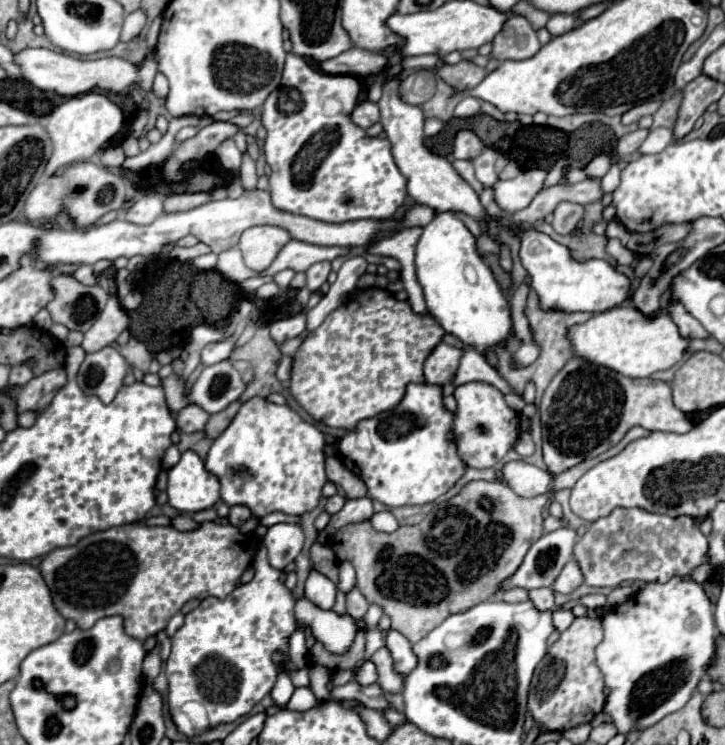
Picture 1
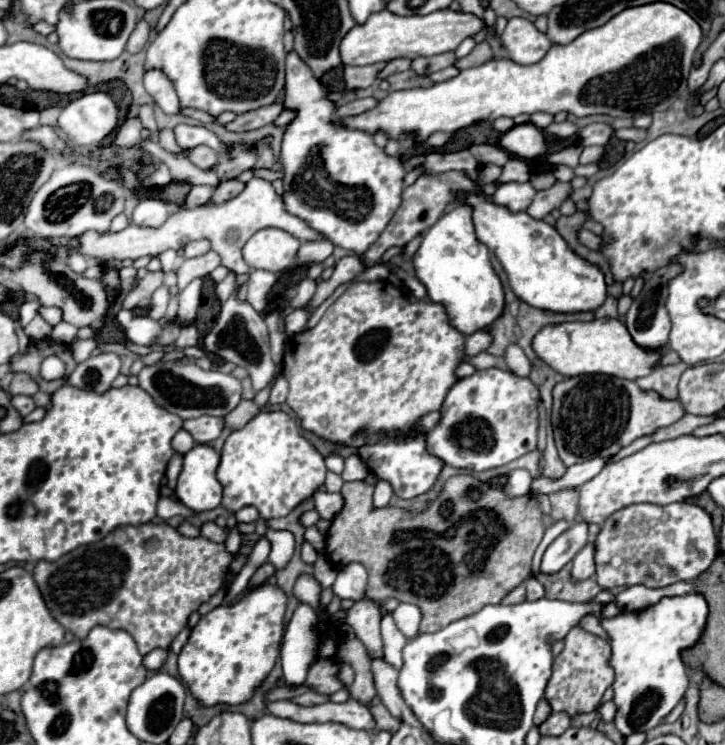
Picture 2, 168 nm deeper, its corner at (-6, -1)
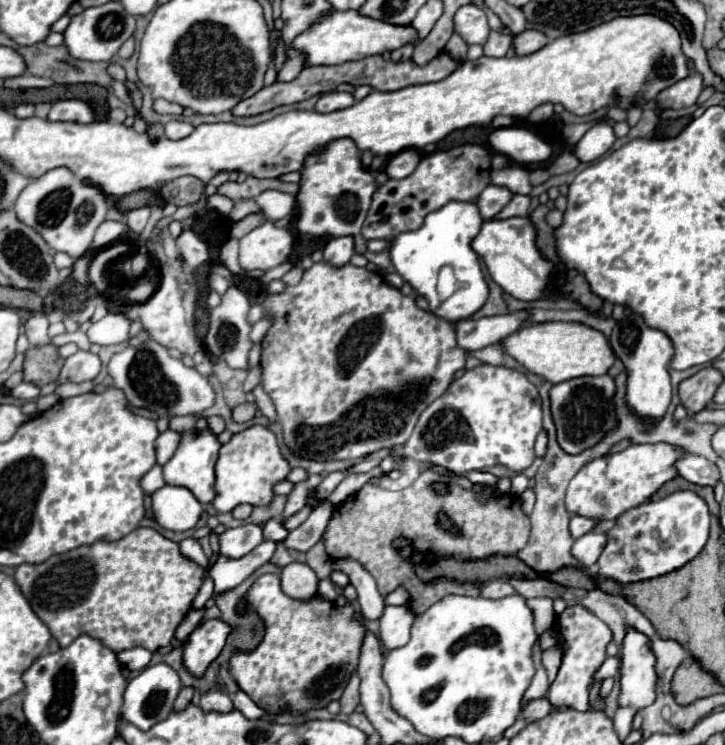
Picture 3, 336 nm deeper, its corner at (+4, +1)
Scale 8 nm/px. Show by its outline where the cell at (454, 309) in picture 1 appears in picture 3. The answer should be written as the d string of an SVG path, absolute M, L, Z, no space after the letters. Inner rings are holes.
M449 202L443 208L431 212L417 230L397 234L389 246L389 256L397 274L409 282L419 296L425 296L433 314L449 322L459 322L473 316L485 304L489 294L479 266L479 256L471 248L471 242L479 234L481 224L483 218L473 202ZM441 266L451 266L455 278L461 282L461 288L457 288L447 300L439 300L435 290Z

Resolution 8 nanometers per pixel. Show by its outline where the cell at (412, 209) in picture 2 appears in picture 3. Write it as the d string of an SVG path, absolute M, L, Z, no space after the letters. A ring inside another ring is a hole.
M463 144L451 150L425 154L417 164L415 172L401 180L387 180L385 184L377 186L371 198L371 206L367 218L361 228L361 236L365 240L373 238L387 238L391 240L397 232L407 232L421 226L421 220L433 210L443 208L451 200L465 200L473 202L483 192L485 186L491 182L491 152L477 144Z

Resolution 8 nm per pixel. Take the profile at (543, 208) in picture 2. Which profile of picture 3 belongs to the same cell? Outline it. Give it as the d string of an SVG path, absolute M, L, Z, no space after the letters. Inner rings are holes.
M513 196L511 202L493 218L493 220L505 220L505 218L513 218L513 216L525 216L529 212L529 196Z

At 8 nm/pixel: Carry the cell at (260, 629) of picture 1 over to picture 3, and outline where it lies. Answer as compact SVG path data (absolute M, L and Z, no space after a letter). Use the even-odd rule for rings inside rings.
M209 620L203 626L195 628L189 636L189 642L183 644L185 666L201 678L211 660L215 660L225 646L225 638L229 632L231 628L223 620Z

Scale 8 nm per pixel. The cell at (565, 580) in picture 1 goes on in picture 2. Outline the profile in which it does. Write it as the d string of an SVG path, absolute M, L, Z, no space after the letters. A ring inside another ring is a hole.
M587 544L575 558L571 568L571 580L581 582L595 576L595 562L593 562L593 544Z

